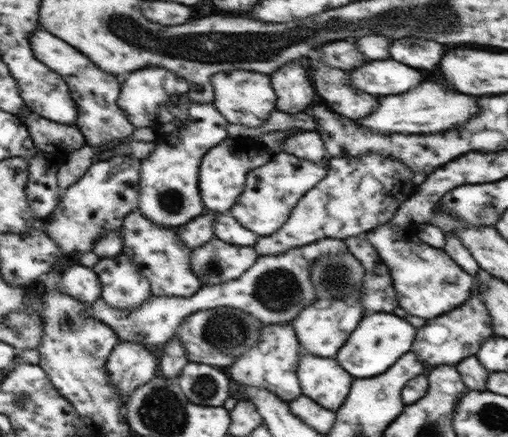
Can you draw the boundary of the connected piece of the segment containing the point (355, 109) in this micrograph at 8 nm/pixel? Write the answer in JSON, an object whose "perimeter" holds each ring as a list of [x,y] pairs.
{"perimeter":[[[317,59],[309,61],[309,72],[315,83],[315,91],[329,103],[327,106],[333,109],[333,113],[349,119],[361,119],[377,107],[375,97],[353,87],[353,83],[349,81],[349,71],[329,67]]]}

